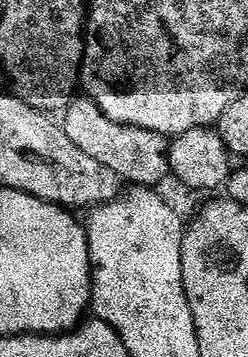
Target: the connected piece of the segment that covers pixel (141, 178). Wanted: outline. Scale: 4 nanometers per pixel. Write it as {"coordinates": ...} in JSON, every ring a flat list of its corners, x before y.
{"coordinates":[[91,99,73,101,65,109,63,132,79,151,84,151,107,171,133,187,154,187,169,173,170,142,161,133,139,129,134,125,119,125,104,117]]}

